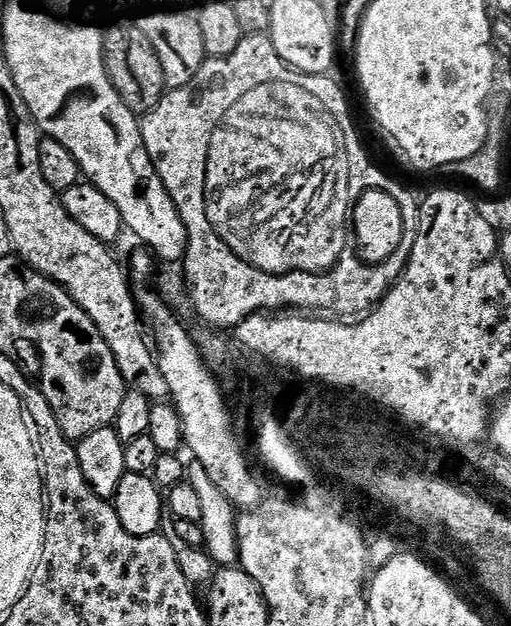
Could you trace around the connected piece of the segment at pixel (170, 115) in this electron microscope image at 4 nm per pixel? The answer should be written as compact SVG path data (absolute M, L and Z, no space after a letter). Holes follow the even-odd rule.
M250 33L237 46L236 53L223 59L207 58L200 73L196 73L196 77L188 81L188 85L167 90L156 109L141 116L144 149L148 149L148 157L156 173L160 181L164 181L164 189L168 189L168 197L172 197L172 205L176 205L180 221L184 221L184 276L195 314L201 322L215 329L235 329L246 318L258 312L282 313L287 309L301 309L306 313L335 311L338 314L335 316L338 317L354 317L359 313L369 312L390 292L394 282L390 271L394 271L394 267L404 270L406 262L410 260L414 236L418 233L419 196L414 196L404 184L389 179L366 156L358 127L350 116L346 91L334 77L330 73L304 73L295 67L289 67L280 57L280 53L276 53L276 45L272 45L269 34ZM272 81L289 81L292 85L300 85L301 88L307 88L309 92L321 96L340 117L341 124L345 124L352 161L348 209L356 209L357 202L366 190L387 191L399 202L400 213L403 214L403 237L399 248L392 253L390 267L386 267L386 271L374 271L374 275L370 275L370 266L364 262L362 256L348 249L340 256L338 264L323 275L307 271L293 271L283 275L264 273L248 265L248 261L236 257L236 253L232 253L232 249L228 249L228 245L220 241L220 233L212 229L206 204L206 170L212 133L216 133L216 129L224 121L224 113L228 113L228 109L232 109L232 105L236 105L236 101L240 101L244 93L256 89L256 85L268 85Z

